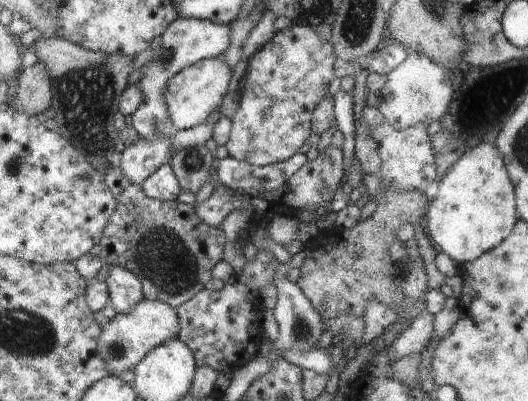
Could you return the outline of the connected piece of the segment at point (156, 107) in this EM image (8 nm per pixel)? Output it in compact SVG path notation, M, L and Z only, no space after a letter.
M177 18L161 35L159 53L149 65L142 69L143 78L137 83L143 90L144 100L128 118L128 122L131 122L137 130L139 137L148 141L172 138L176 128L172 123L164 95L169 79L195 63L223 55L229 47L231 47L231 25L220 25L205 19Z

